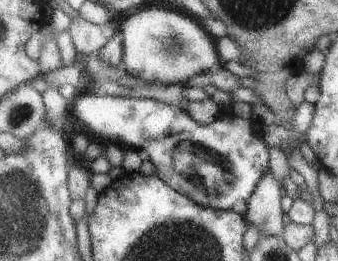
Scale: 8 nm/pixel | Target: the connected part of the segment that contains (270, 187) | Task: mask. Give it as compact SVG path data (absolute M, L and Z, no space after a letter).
M271 167L265 174L250 200L242 207L250 225L259 230L260 236L279 235L284 229L282 214L282 188L271 174Z

